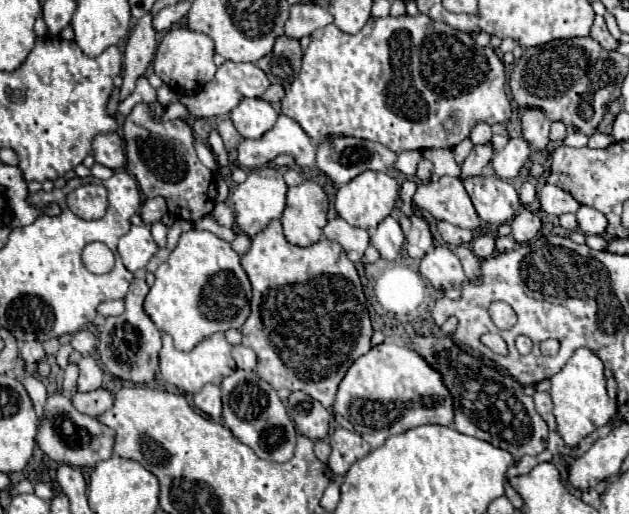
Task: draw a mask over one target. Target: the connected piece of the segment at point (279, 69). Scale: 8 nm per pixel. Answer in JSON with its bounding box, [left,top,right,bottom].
[258,34,302,86]

